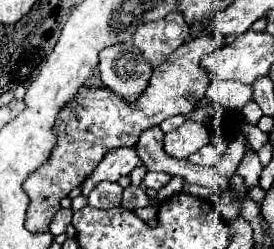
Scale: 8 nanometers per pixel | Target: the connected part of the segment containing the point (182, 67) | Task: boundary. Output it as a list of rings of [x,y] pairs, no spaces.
[[[201,35],[187,41],[183,47],[173,51],[165,63],[153,69],[149,79],[149,87],[141,93],[135,105],[127,105],[107,87],[81,87],[75,99],[59,113],[55,121],[57,133],[57,147],[51,153],[51,159],[43,163],[27,181],[23,183],[23,191],[29,195],[29,211],[27,211],[27,229],[29,231],[49,231],[49,223],[53,221],[55,213],[61,209],[59,201],[69,195],[75,187],[79,187],[91,171],[99,165],[103,155],[111,149],[119,147],[133,147],[139,135],[159,125],[161,121],[177,115],[177,113],[191,113],[193,103],[187,97],[201,99],[207,93],[209,77],[201,65],[201,59],[209,53],[217,51],[223,45],[223,39],[217,35]]]

